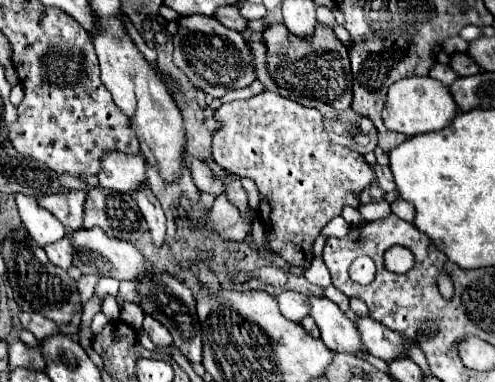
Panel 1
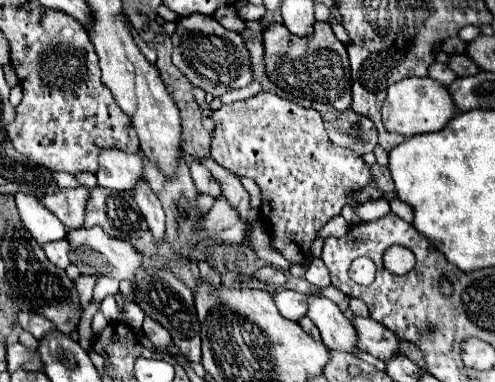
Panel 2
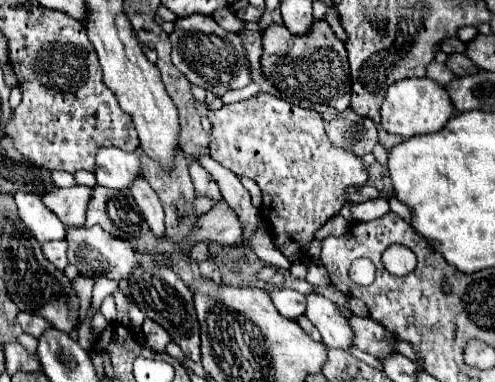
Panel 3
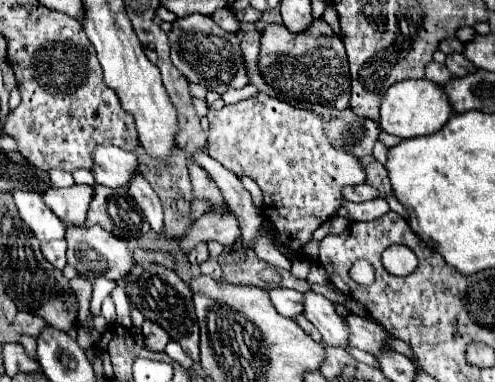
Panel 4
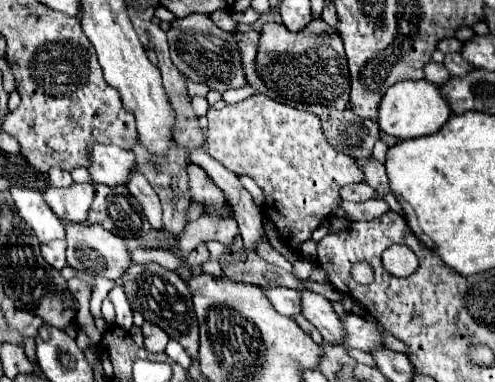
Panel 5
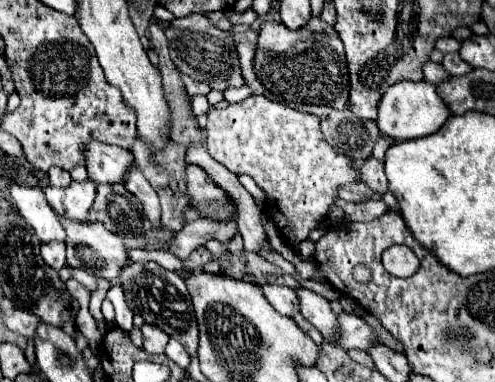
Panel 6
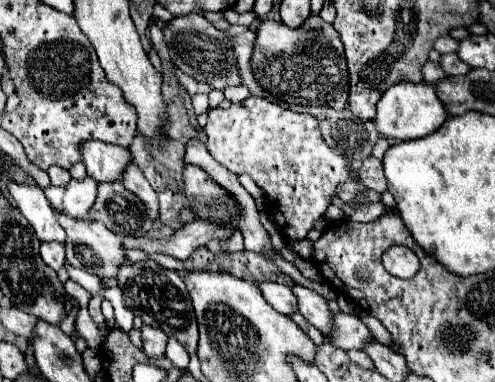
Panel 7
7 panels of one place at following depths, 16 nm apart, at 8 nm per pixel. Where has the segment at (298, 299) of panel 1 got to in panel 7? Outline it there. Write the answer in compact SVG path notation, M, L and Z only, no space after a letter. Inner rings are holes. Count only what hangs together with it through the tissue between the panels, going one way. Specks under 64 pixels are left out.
M266 280L262 284L258 284L260 290L264 292L264 298L268 300L268 304L284 314L284 316L290 316L290 314L296 314L298 312L298 304L296 304L296 296L294 292L286 286L286 284L278 284L278 282L272 282L272 280Z

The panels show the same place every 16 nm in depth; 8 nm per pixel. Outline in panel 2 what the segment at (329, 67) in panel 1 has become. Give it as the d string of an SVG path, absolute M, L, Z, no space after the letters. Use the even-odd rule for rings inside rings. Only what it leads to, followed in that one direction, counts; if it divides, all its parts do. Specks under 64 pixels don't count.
M318 22L312 36L298 38L288 32L284 24L270 24L266 28L266 72L270 80L288 92L290 98L308 98L324 102L336 110L350 108L352 100L352 76L346 46L334 36L328 24Z

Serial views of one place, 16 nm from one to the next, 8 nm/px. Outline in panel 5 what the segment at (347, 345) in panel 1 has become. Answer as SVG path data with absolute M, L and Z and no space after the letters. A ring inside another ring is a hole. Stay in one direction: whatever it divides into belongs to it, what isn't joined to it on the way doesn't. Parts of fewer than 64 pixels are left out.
M304 290L300 294L302 294L302 314L320 330L324 344L332 346L344 344L344 326L340 326L340 316L334 312L330 300L310 290Z

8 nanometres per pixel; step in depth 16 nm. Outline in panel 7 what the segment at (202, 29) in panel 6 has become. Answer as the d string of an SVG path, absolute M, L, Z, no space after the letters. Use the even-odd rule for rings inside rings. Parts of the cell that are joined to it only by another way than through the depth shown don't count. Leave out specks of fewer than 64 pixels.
M188 14L168 22L164 28L164 36L170 48L170 58L178 70L192 76L196 82L206 82L216 90L224 90L228 86L240 86L240 70L236 68L236 54L232 48L232 38L214 28L210 20L202 14Z

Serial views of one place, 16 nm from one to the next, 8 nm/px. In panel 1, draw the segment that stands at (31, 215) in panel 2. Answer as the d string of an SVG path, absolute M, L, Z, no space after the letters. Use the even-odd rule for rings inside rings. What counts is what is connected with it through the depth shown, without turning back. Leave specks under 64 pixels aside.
M16 194L16 204L30 238L36 240L38 246L44 248L44 244L52 244L66 236L60 220L56 220L48 210L40 208L32 196Z

